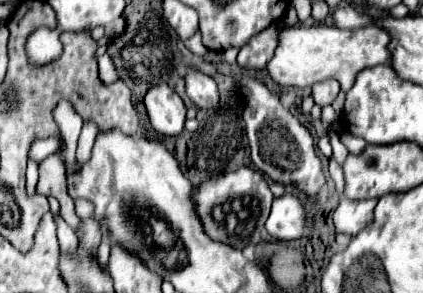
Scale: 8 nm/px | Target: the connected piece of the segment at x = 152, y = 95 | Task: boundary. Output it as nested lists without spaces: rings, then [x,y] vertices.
[[[165,83],[155,85],[145,95],[149,123],[165,137],[179,137],[185,127],[185,105],[181,97]]]

